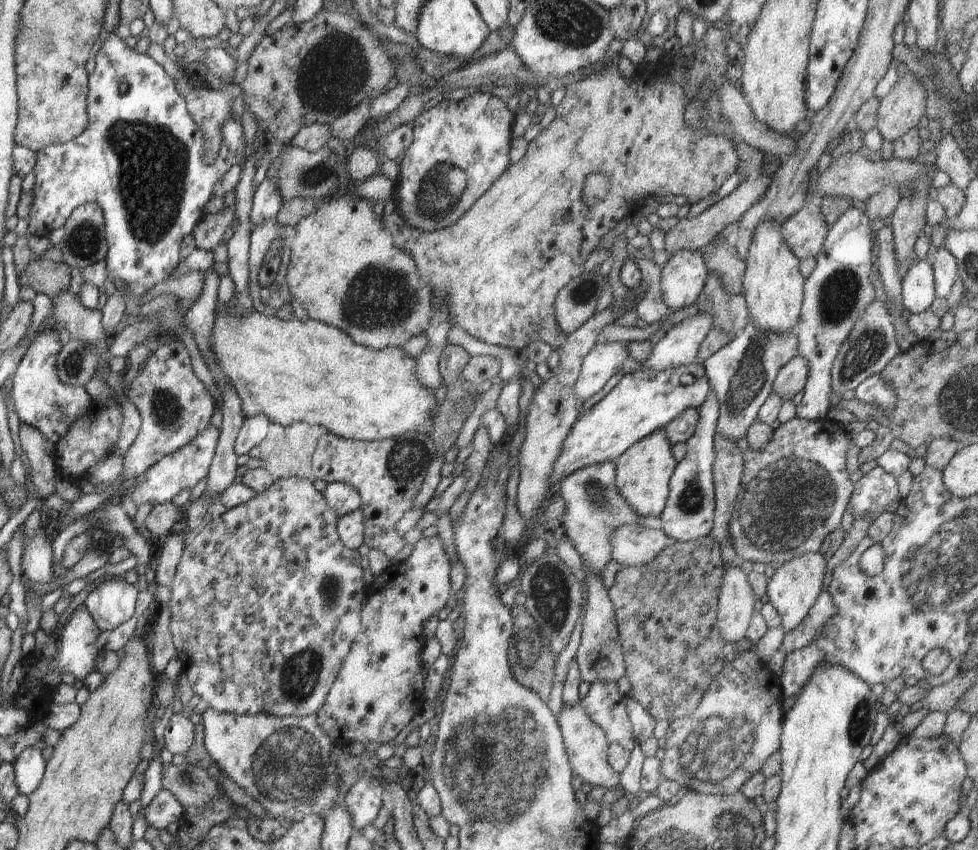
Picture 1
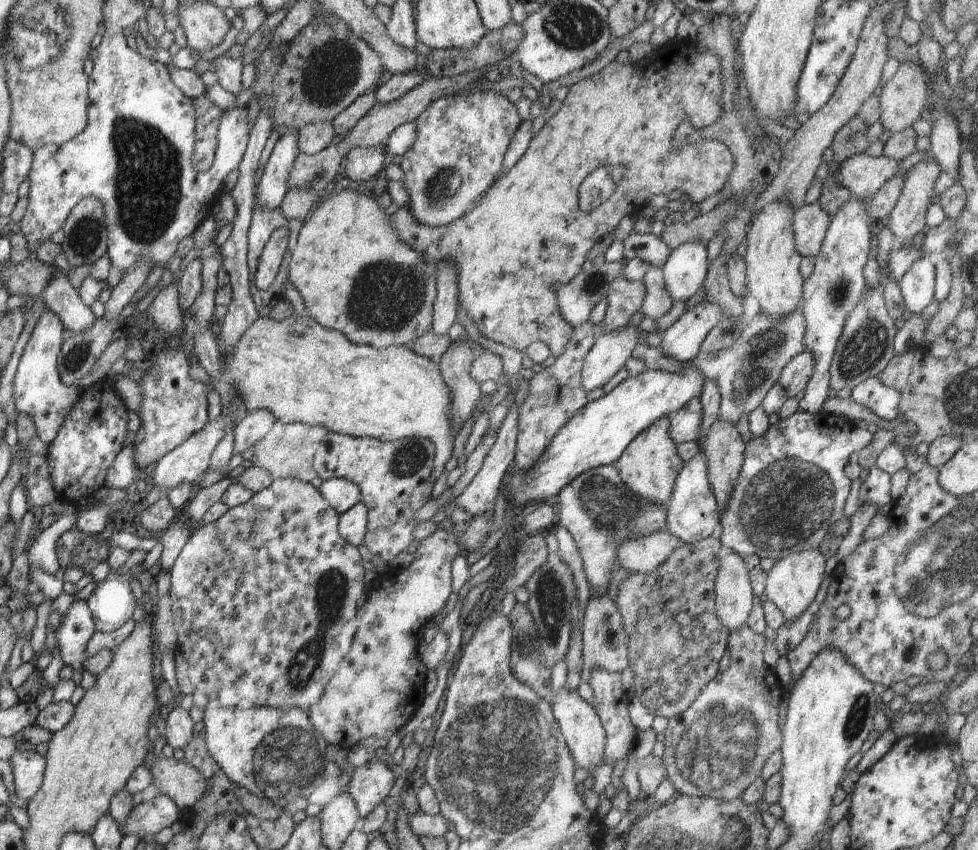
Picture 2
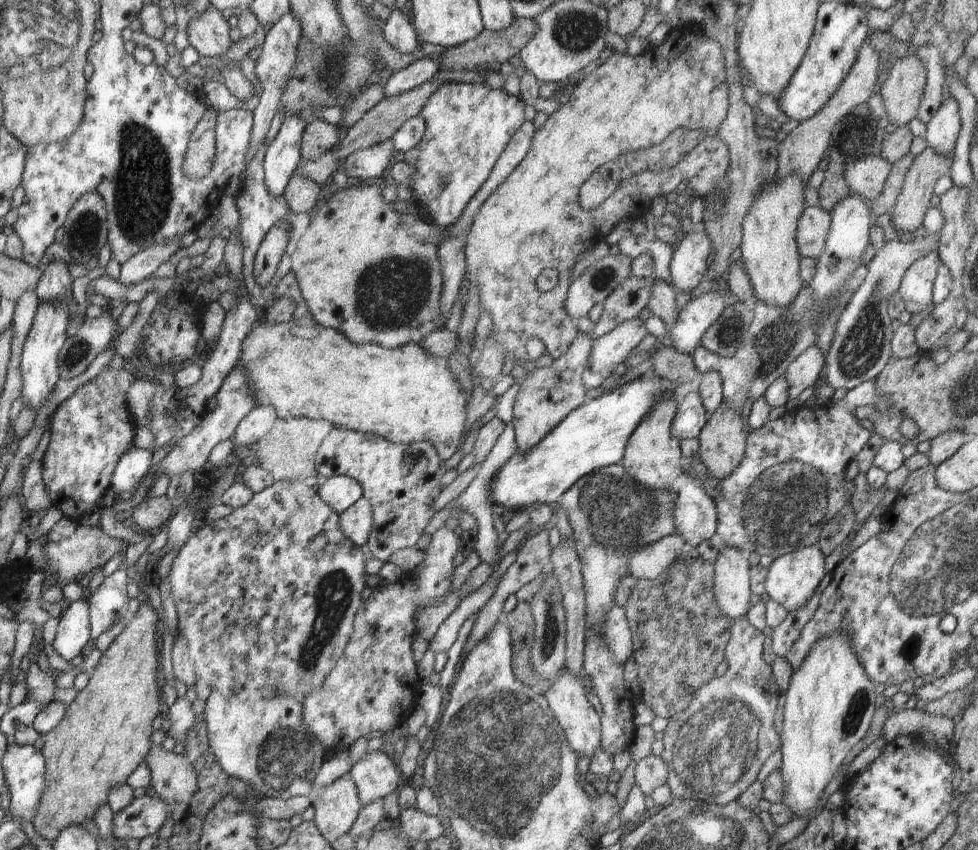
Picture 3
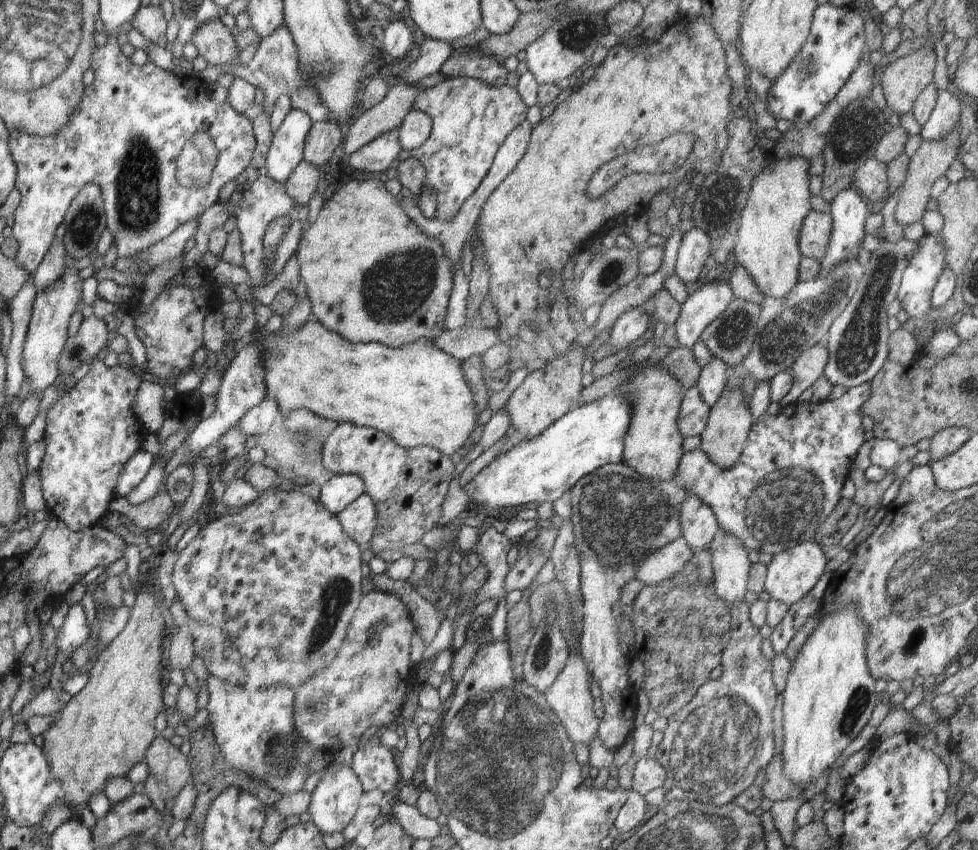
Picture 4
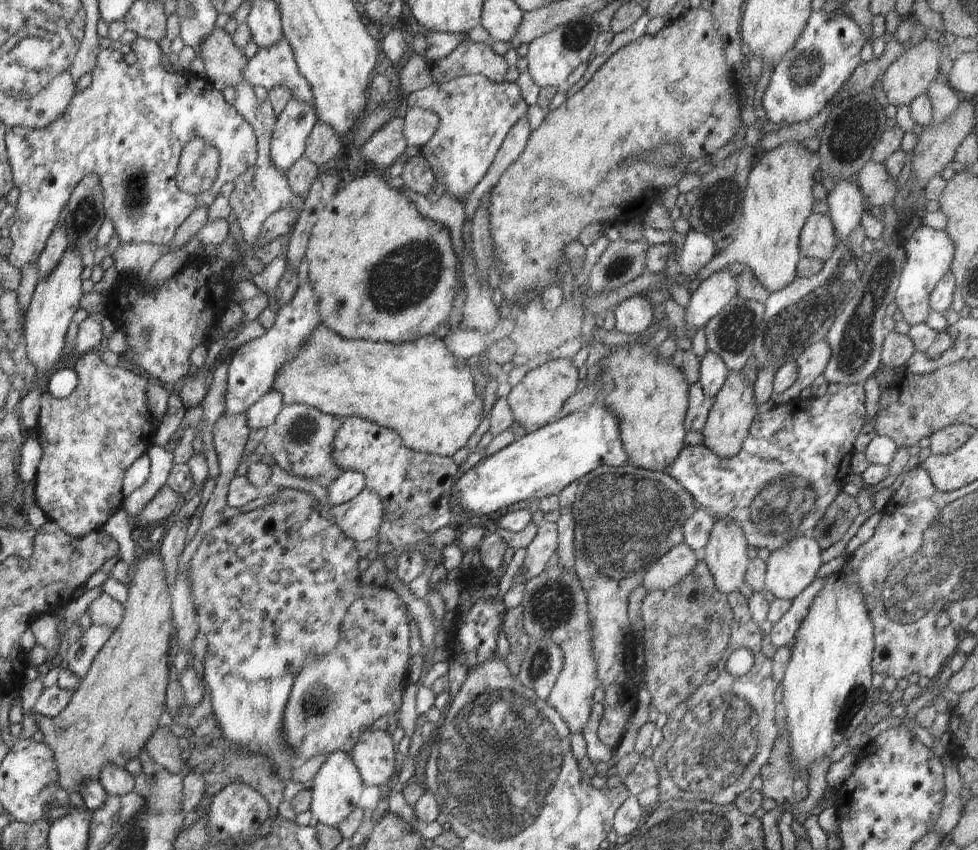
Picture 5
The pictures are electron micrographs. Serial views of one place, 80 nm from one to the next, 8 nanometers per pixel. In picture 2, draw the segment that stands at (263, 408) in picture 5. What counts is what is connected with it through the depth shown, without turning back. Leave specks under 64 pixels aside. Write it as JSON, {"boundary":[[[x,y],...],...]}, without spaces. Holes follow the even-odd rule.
{"boundary":[[[258,410],[242,415],[234,428],[233,450],[235,455],[242,455],[245,450],[255,446],[270,432],[274,423],[275,419],[268,410]]]}

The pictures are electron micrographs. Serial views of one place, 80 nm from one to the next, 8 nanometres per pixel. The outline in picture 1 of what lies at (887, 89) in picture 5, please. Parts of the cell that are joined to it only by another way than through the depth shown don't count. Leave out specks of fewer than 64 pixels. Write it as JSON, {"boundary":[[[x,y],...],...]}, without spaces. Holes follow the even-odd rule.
{"boundary":[[[908,71],[904,75],[900,75],[898,82],[892,86],[890,94],[879,100],[876,129],[879,131],[882,140],[889,141],[892,144],[906,132],[918,128],[920,118],[925,115],[926,98],[926,91],[922,83],[912,72]]]}

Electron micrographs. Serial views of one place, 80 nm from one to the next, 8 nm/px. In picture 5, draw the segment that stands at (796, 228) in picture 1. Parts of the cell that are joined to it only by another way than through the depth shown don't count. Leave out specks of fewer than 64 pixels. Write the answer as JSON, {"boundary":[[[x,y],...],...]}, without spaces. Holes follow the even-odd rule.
{"boundary":[[[812,212],[799,236],[801,256],[826,262],[831,257],[836,243],[837,236],[829,215]]]}

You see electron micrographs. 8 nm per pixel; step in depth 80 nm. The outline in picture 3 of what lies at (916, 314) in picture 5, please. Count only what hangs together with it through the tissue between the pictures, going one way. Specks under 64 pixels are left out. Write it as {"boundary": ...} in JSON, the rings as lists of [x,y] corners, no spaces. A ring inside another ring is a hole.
{"boundary":[[[930,252],[916,260],[902,278],[897,292],[904,300],[905,310],[912,315],[926,310],[932,304],[938,262],[938,253]]]}

